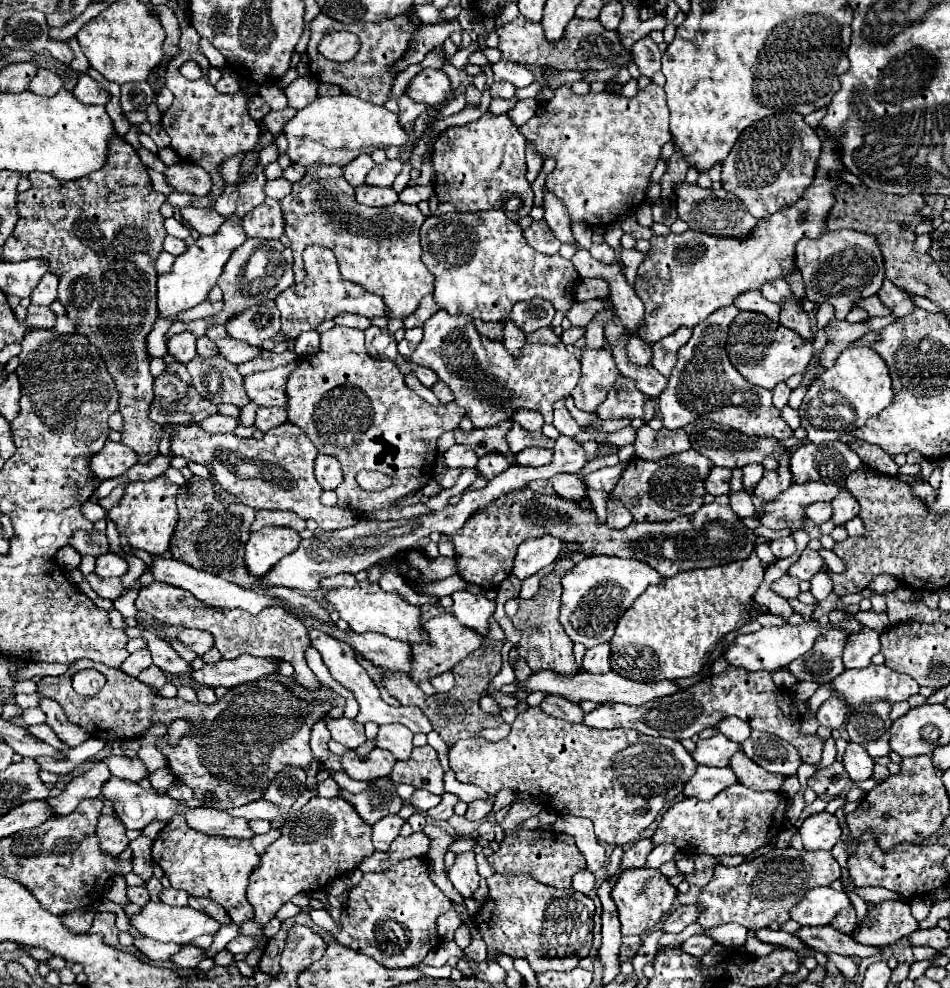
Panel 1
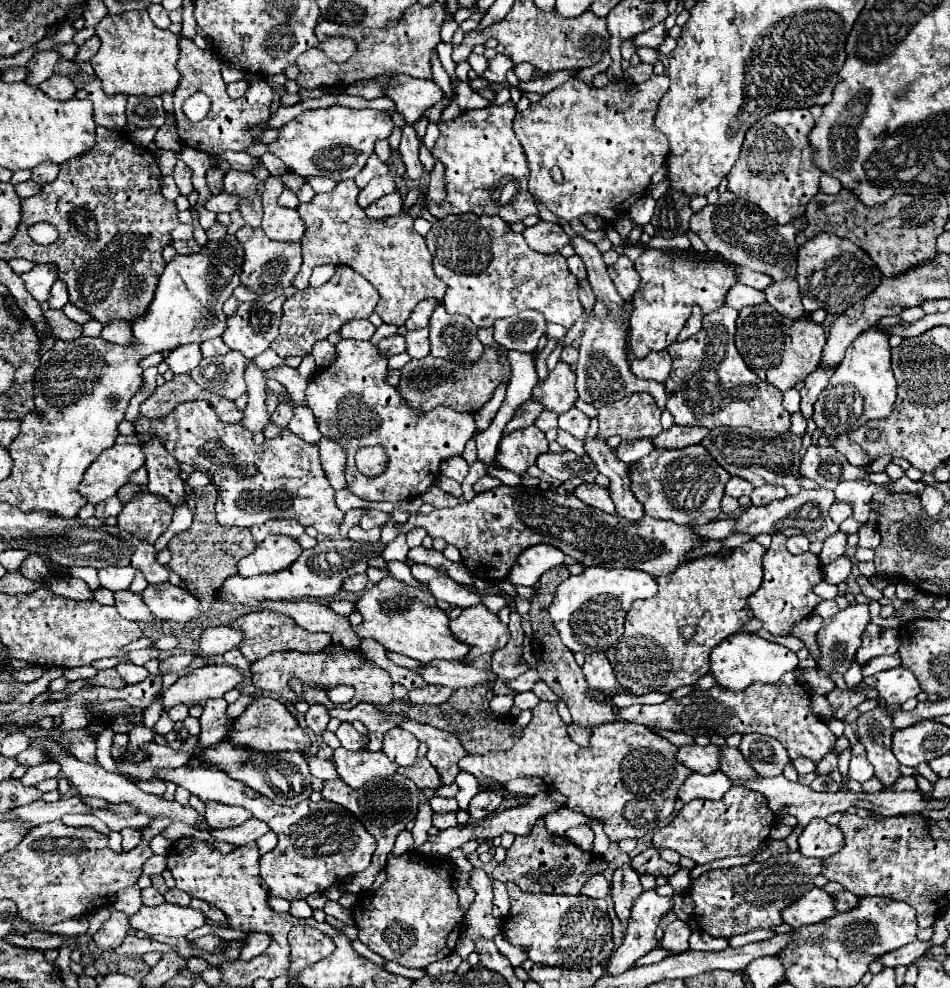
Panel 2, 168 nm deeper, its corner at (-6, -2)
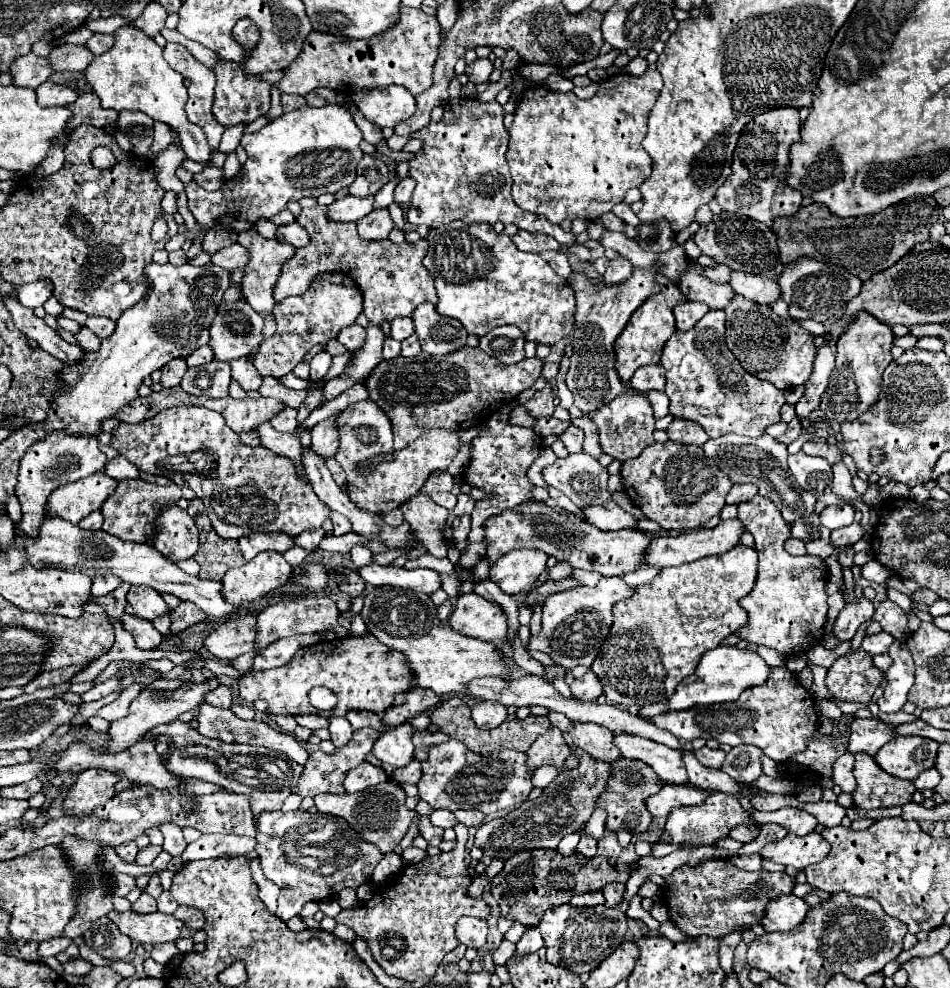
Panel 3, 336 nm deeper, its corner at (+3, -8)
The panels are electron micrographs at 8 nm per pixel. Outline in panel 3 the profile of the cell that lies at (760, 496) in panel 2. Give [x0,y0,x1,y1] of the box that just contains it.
[737,495,829,655]

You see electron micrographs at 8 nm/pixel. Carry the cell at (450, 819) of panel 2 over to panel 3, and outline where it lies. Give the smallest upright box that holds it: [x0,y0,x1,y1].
[419,817,443,845]

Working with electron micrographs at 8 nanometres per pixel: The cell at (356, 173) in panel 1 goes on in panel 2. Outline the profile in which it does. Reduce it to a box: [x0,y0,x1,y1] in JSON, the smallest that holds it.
[354,153,390,189]

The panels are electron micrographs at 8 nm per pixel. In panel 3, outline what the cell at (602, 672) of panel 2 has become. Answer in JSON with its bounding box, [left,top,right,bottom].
[571,669,603,701]

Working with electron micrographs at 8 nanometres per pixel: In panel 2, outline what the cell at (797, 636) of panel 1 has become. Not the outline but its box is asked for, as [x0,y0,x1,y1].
[710,633,796,691]

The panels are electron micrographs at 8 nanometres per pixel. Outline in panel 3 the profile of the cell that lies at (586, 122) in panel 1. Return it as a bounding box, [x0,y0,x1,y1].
[507,69,663,225]

